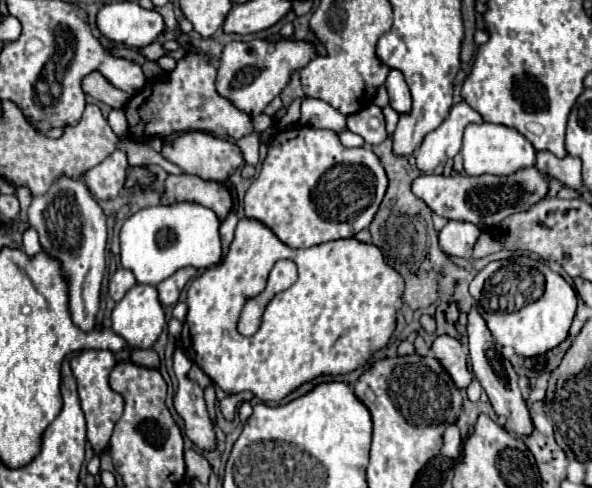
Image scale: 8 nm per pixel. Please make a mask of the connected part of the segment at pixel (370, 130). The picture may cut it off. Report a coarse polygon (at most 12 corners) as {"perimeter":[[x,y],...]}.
{"perimeter":[[379,105],[347,117],[349,131],[367,145],[387,139]]}

